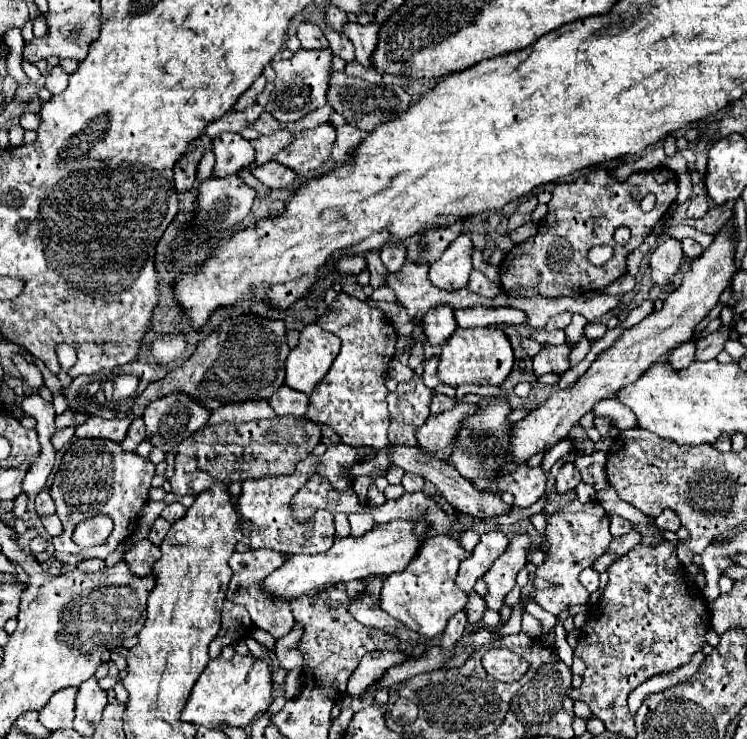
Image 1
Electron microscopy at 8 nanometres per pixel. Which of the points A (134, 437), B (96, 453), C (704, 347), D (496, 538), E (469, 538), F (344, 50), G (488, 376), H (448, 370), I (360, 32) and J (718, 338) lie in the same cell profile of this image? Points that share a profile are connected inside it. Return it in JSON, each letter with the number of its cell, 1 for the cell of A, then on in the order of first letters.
{"A":1,"B":2,"C":3,"D":4,"E":5,"F":6,"G":7,"H":7,"I":8,"J":3}

